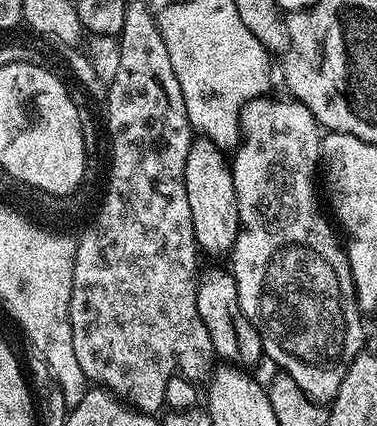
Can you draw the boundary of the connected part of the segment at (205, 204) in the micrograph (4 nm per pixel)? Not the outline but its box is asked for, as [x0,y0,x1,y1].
[186,136,240,255]

